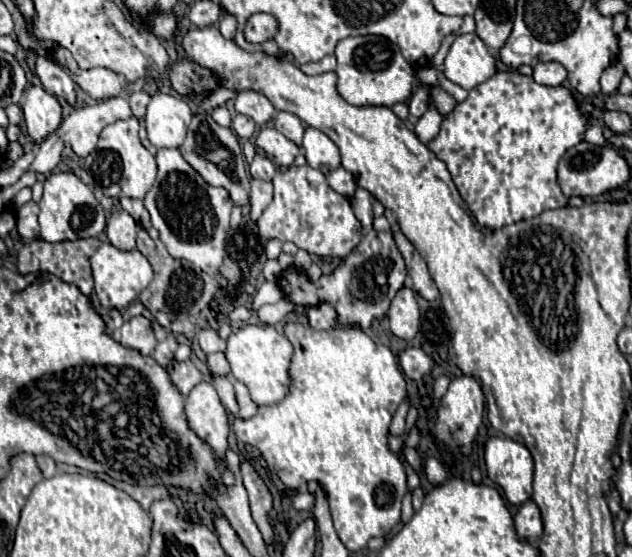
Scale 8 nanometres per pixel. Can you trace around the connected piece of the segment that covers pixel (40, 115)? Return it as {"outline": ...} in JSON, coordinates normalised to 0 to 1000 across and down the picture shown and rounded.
{"outline":[[[51,153],[47,160],[41,160],[32,192],[41,210],[44,242],[54,250],[57,260],[63,260],[79,239],[95,228],[98,192],[92,178],[73,167],[66,156]]]}

